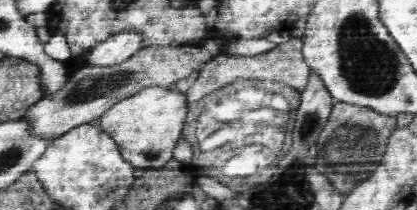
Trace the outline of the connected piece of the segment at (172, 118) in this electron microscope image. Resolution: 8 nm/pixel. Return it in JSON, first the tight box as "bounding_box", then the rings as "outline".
{"bounding_box":[99,86,189,169],"outline":[[[149,86],[133,96],[117,101],[99,118],[100,128],[116,141],[121,156],[137,169],[157,169],[173,159],[175,143],[181,140],[189,110],[185,92]]]}

